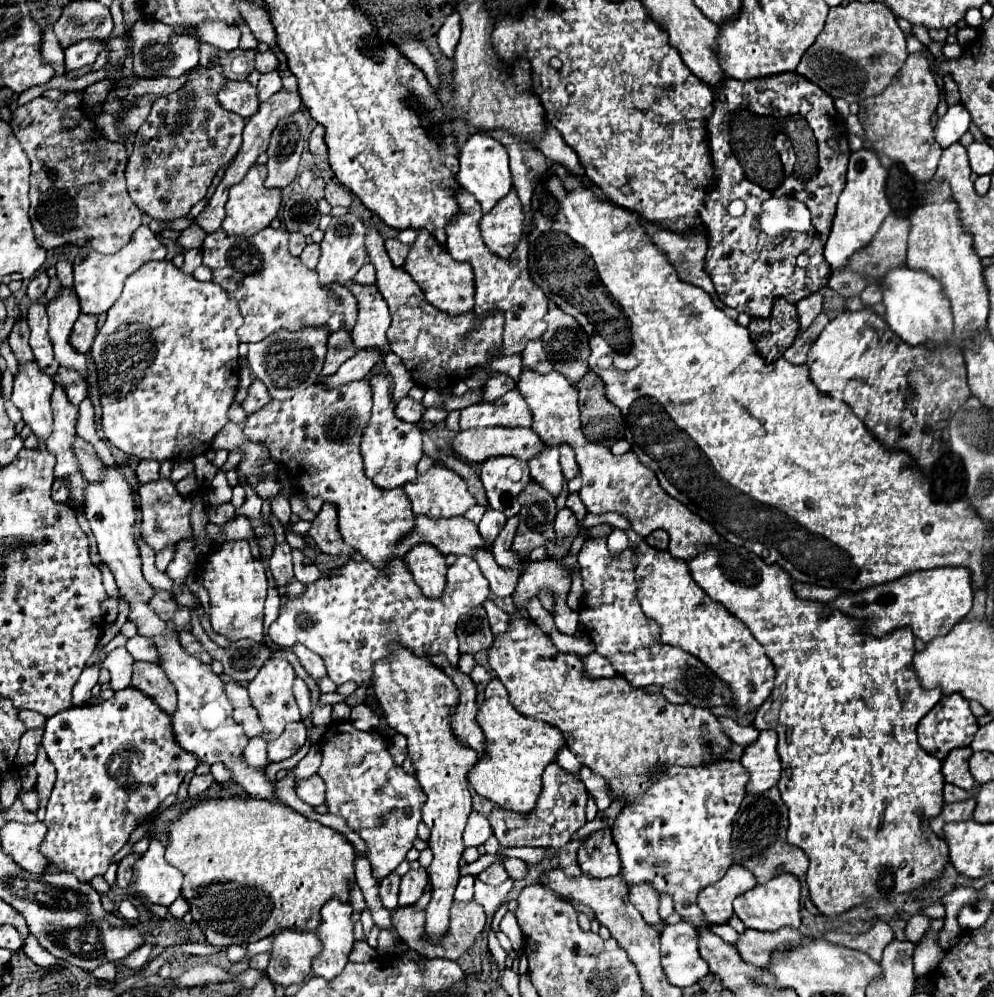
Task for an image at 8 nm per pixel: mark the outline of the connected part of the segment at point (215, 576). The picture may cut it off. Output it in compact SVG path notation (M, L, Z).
M232 541L232 545L220 545L208 555L208 561L202 571L202 583L210 595L210 621L212 629L230 641L238 641L242 637L248 637L252 641L264 641L264 629L262 629L262 619L264 619L264 601L268 593L268 579L262 563L258 563L252 553L248 541Z

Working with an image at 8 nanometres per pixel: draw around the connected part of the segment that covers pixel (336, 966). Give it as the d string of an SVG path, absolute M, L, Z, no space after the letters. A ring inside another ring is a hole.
M332 899L322 907L320 913L324 923L316 933L324 943L324 951L312 961L312 973L332 981L348 963L348 953L354 945L354 923L350 919L352 905Z

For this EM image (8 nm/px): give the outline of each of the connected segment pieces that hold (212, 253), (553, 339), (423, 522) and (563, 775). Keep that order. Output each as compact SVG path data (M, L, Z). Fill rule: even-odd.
M266 227L252 237L228 237L222 229L206 235L202 245L204 265L214 271L212 281L238 301L244 325L238 337L244 343L256 343L276 329L324 327L330 333L352 329L356 323L356 297L344 285L322 287L316 271L308 271L300 257L288 253L288 231Z
M552 307L544 321L548 323L548 329L542 335L542 341L548 361L552 361L554 369L568 381L580 381L580 377L584 377L588 371L588 335L576 323L576 319L566 315L560 307Z
M414 517L414 529L396 545L394 557L406 555L416 543L430 543L444 555L454 553L468 557L474 557L472 551L476 547L484 547L478 527L474 527L466 517L450 517L440 521L430 517Z
M552 763L544 771L542 791L536 801L536 809L532 809L532 813L512 813L508 809L496 807L490 811L488 821L498 843L502 843L504 847L534 845L534 847L562 849L572 839L572 835L586 823L586 815L584 815L586 799L588 799L588 791L584 783L576 775L562 769L558 763Z

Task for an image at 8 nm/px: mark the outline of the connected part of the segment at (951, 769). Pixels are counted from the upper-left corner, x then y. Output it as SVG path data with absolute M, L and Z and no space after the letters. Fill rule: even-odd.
M970 747L964 749L954 749L944 761L942 761L942 775L946 779L946 783L952 783L964 791L974 793L976 791L976 779L970 773L968 767L968 759L972 755Z

